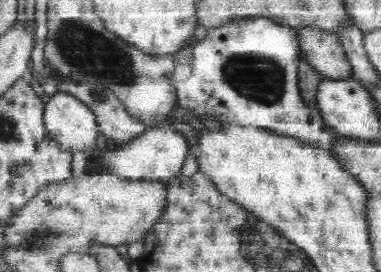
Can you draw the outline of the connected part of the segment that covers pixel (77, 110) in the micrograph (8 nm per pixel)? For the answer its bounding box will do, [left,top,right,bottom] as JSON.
[44,91,100,152]

